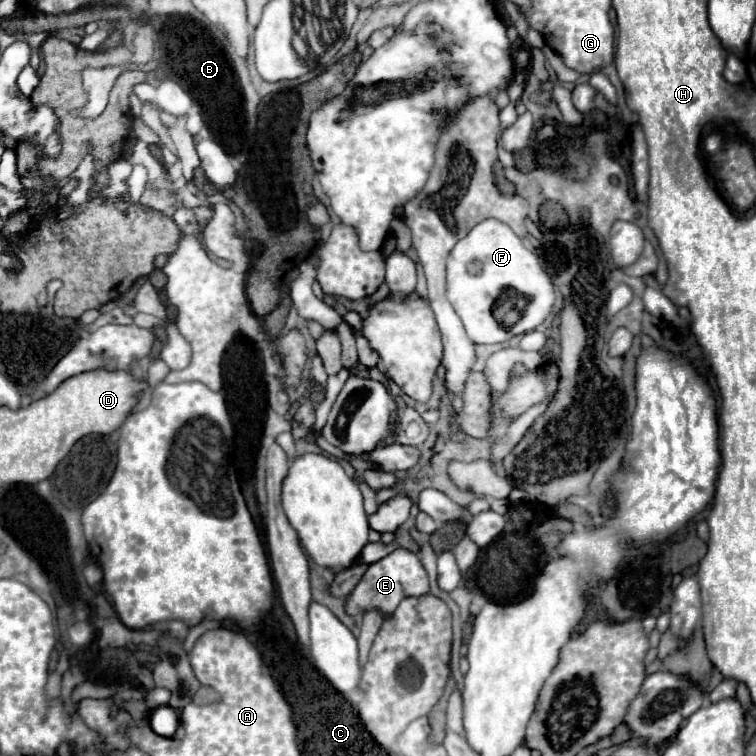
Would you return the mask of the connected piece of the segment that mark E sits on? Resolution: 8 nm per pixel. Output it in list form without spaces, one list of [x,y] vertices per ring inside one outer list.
[[[397,547],[387,557],[383,557],[377,563],[371,563],[367,567],[361,581],[355,585],[351,595],[345,599],[345,611],[349,615],[377,611],[383,617],[389,617],[405,597],[419,597],[419,595],[427,595],[427,593],[429,593],[429,575],[427,575],[421,559],[415,553],[411,553],[403,547]]]

